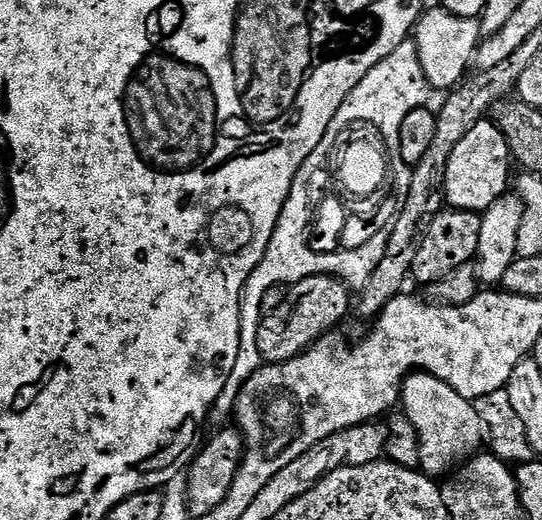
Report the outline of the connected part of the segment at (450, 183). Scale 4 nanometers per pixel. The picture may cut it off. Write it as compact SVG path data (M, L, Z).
M491 119L479 120L474 126L474 130L470 130L470 134L466 134L466 138L462 138L462 142L458 142L458 146L454 146L454 154L450 154L450 166L446 166L446 178L444 179L445 201L453 209L482 214L490 206L494 206L494 202L501 199L507 193L504 191L510 188L510 180L508 184L509 160L508 143L500 127L493 124Z

